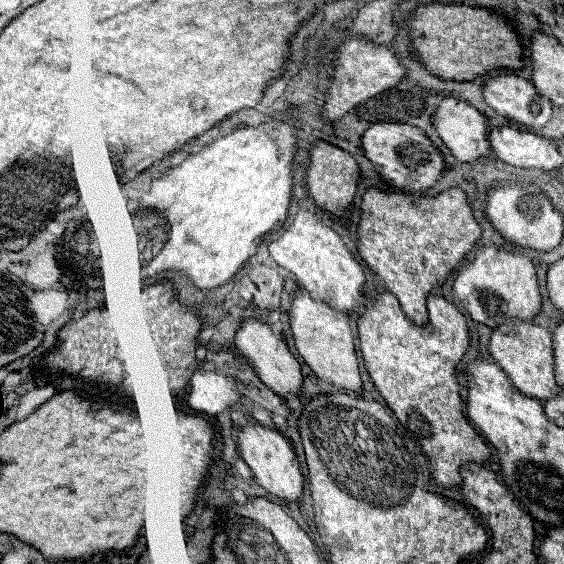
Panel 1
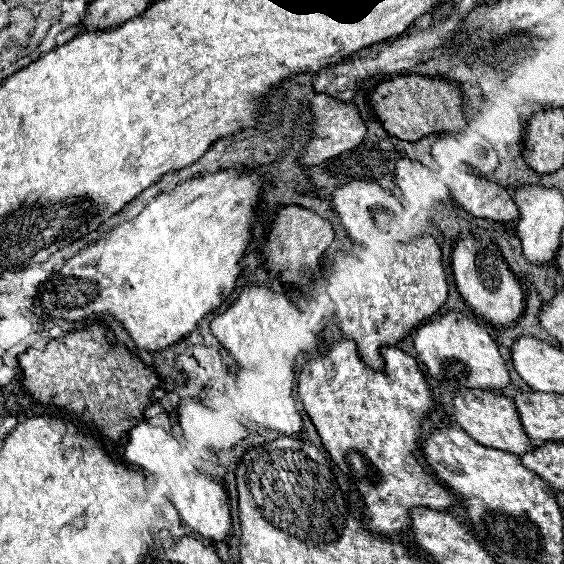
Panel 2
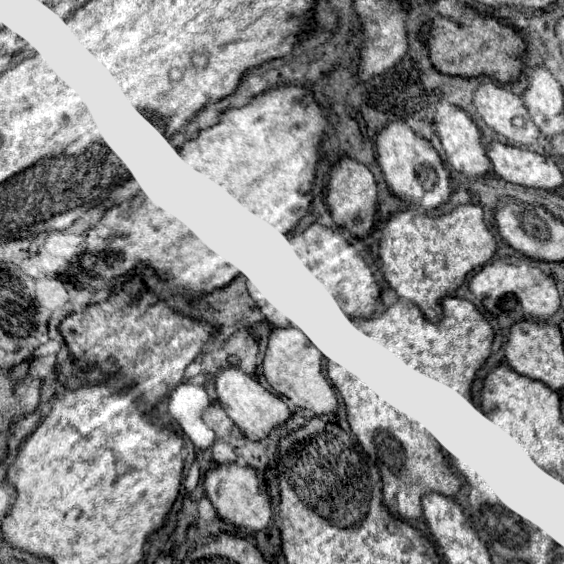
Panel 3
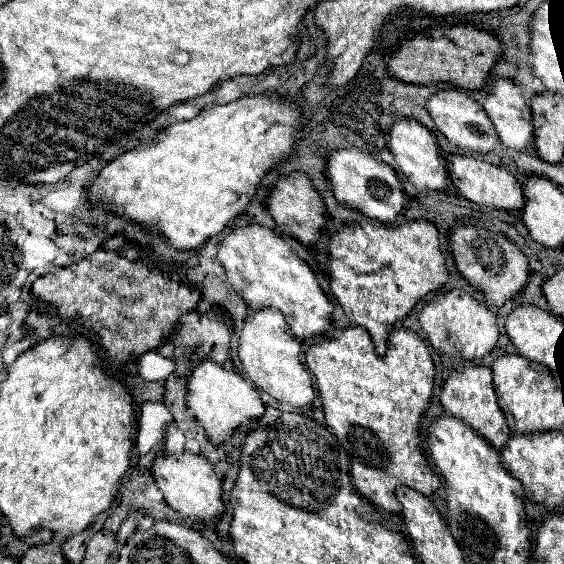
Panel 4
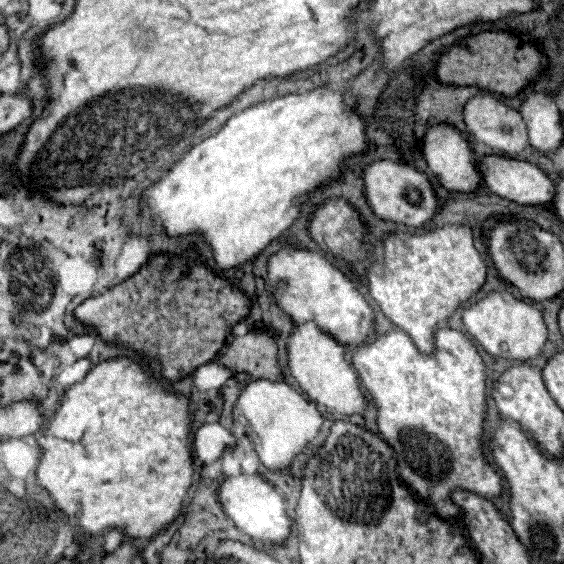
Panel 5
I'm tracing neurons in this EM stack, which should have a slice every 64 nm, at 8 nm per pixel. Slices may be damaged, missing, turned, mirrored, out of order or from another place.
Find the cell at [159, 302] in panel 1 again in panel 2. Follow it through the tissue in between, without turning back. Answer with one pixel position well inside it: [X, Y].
[102, 383]

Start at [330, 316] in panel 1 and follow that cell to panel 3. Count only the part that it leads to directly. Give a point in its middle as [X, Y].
[292, 366]

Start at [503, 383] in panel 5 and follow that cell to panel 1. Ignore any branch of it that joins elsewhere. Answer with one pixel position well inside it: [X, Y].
[524, 351]

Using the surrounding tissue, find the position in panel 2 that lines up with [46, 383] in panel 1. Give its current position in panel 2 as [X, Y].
[1, 417]

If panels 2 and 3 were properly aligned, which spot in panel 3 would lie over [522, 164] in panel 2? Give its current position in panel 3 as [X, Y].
[561, 131]

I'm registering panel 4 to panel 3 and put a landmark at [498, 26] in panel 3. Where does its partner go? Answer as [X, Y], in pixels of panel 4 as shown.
[455, 26]

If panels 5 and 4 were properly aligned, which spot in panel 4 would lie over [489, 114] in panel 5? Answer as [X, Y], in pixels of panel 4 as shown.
[459, 112]

